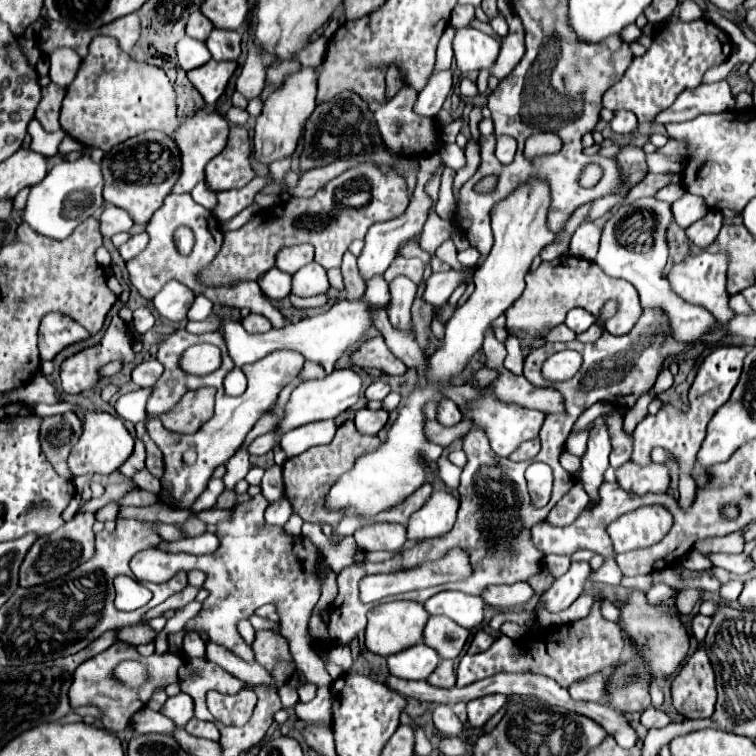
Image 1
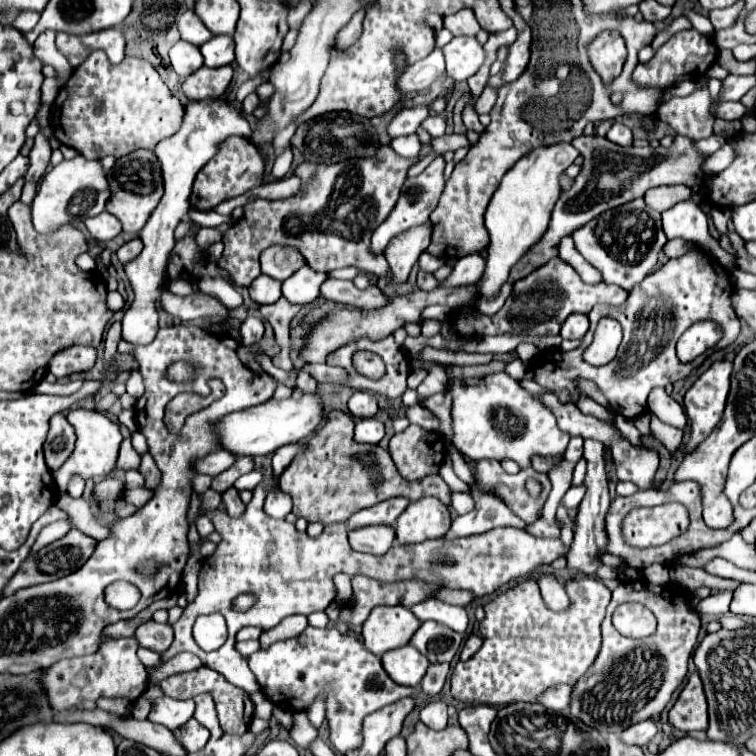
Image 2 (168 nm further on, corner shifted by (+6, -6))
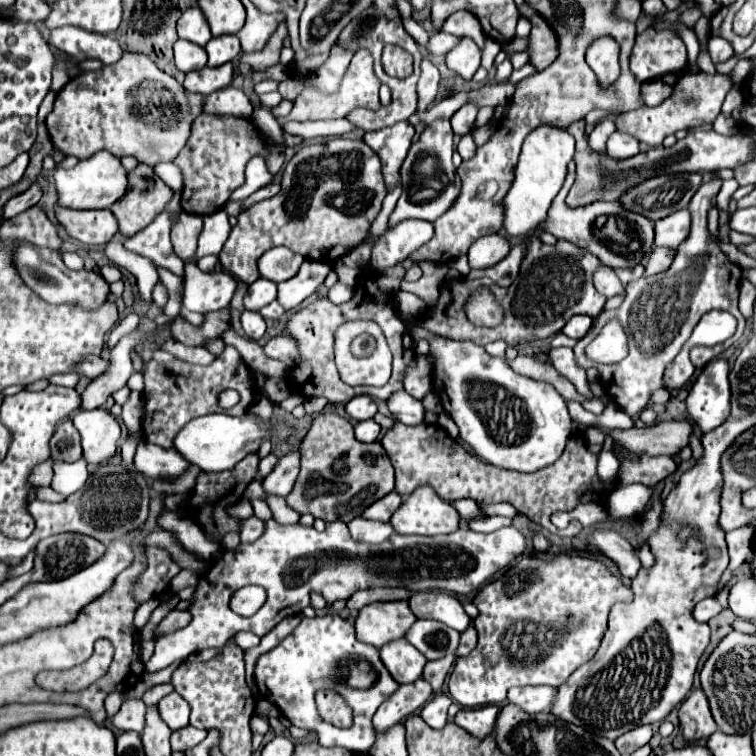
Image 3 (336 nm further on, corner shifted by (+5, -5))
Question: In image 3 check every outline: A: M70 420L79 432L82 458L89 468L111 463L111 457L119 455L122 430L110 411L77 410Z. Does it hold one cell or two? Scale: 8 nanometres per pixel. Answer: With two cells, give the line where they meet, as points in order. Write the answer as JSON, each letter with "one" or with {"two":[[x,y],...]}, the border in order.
{"A":"one"}

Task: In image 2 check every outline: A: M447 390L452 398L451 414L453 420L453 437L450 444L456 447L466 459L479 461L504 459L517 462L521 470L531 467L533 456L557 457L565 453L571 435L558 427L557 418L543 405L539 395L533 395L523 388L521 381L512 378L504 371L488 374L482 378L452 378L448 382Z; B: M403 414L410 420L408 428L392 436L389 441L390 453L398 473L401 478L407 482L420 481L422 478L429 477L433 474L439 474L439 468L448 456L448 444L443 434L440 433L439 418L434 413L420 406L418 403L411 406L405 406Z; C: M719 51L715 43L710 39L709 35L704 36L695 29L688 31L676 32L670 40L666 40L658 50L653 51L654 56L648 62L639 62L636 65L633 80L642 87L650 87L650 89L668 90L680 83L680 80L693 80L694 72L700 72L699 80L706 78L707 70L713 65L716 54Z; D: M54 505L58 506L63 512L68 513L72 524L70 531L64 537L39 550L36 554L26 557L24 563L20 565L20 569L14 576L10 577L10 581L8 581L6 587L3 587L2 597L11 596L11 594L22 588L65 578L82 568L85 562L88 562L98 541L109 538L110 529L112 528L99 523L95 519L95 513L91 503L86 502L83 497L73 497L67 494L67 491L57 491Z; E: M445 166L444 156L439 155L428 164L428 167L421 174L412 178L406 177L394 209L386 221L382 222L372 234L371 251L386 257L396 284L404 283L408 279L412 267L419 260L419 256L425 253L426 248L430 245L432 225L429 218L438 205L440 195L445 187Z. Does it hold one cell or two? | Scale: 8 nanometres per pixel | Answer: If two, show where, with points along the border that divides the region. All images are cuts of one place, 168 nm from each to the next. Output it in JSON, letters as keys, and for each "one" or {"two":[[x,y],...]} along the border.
{"A":"one","B":{"two":[[411,424],[417,424],[424,429],[437,430],[439,432]]},"C":"one","D":{"two":[[72,526],[86,533],[99,540]]},"E":{"two":[[428,221],[420,225],[414,225],[398,236],[395,236],[388,243],[382,254]]}}

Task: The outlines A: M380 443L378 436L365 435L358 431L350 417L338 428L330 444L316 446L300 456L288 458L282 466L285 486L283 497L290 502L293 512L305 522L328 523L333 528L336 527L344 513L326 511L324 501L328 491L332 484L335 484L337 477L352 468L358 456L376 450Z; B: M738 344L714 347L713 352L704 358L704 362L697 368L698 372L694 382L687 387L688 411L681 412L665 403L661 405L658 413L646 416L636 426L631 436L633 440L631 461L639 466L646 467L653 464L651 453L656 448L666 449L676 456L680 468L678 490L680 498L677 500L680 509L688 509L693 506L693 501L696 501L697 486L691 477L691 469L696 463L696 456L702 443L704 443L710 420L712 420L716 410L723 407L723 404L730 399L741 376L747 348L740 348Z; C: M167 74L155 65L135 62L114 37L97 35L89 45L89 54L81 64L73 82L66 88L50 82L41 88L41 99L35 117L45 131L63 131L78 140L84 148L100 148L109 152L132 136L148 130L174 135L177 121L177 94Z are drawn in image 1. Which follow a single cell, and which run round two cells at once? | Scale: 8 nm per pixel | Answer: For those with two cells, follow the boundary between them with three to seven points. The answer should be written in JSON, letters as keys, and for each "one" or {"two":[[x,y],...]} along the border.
{"A":"one","B":"one","C":{"two":[[65,88],[58,114],[61,130]]}}

